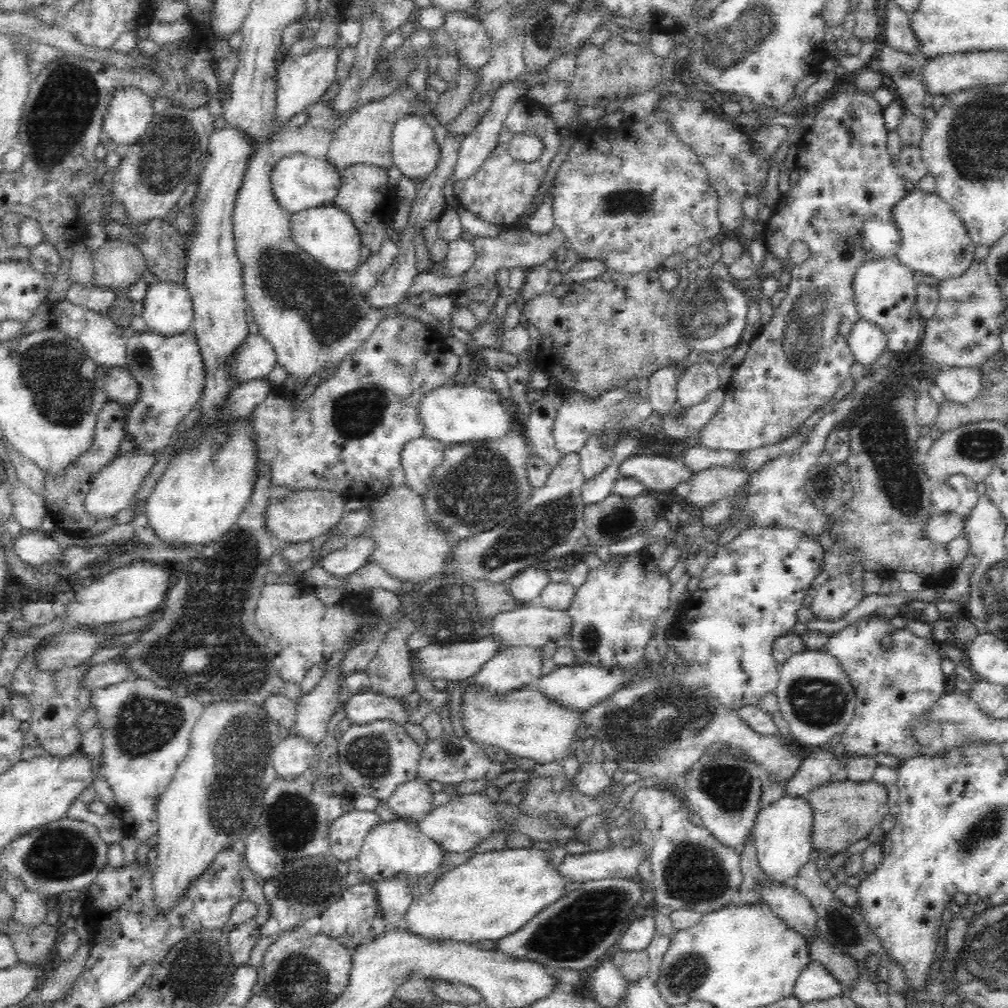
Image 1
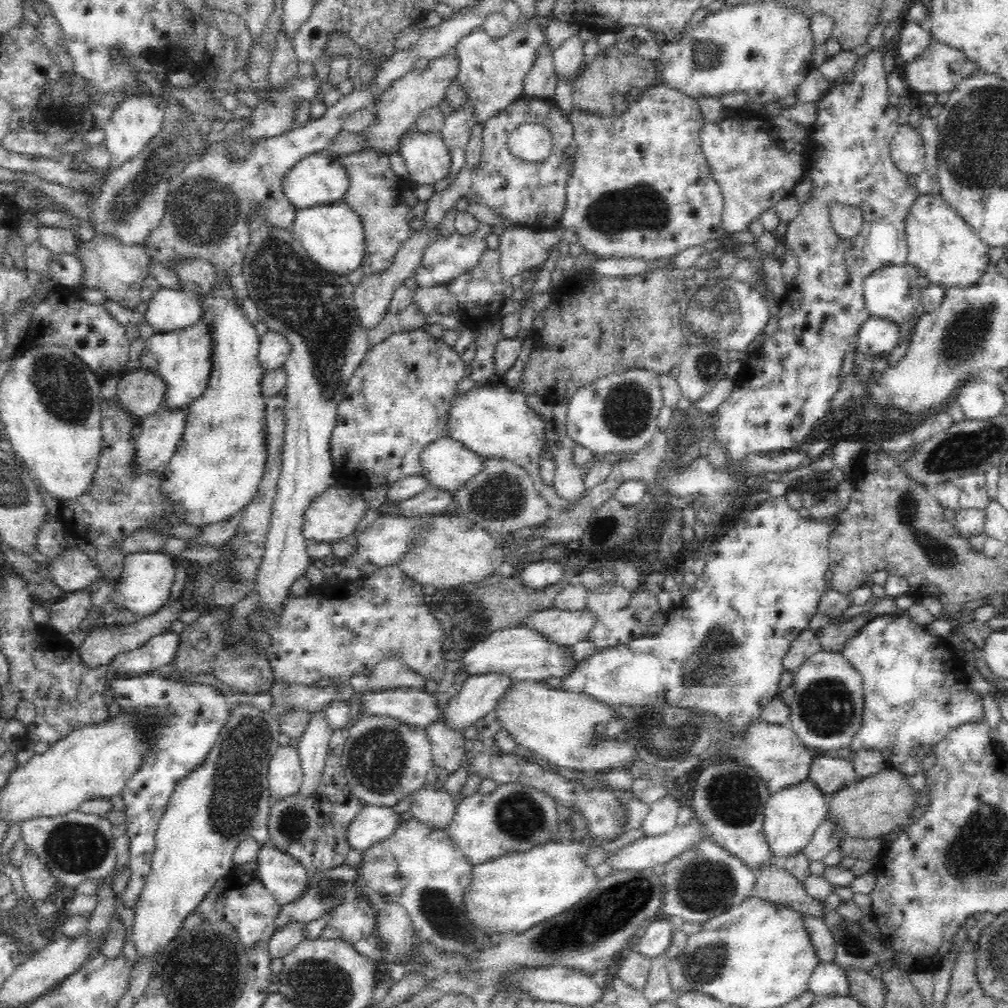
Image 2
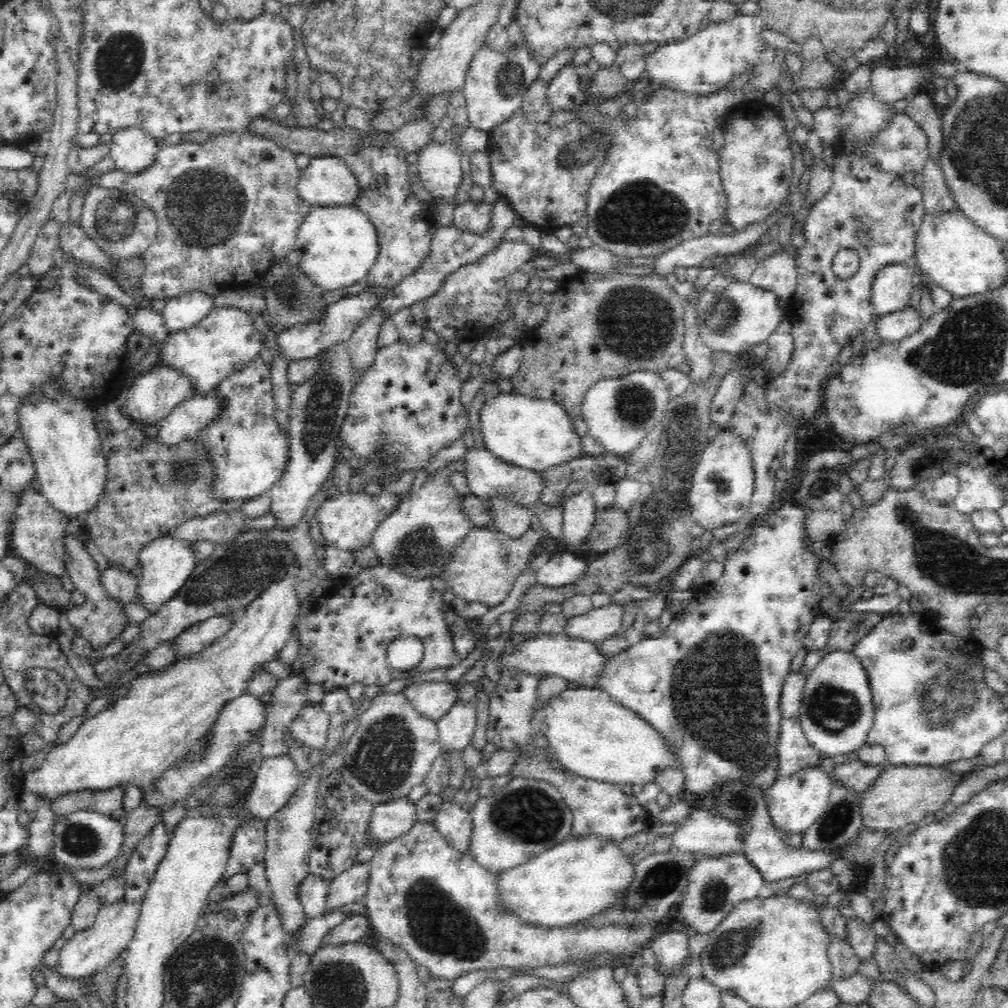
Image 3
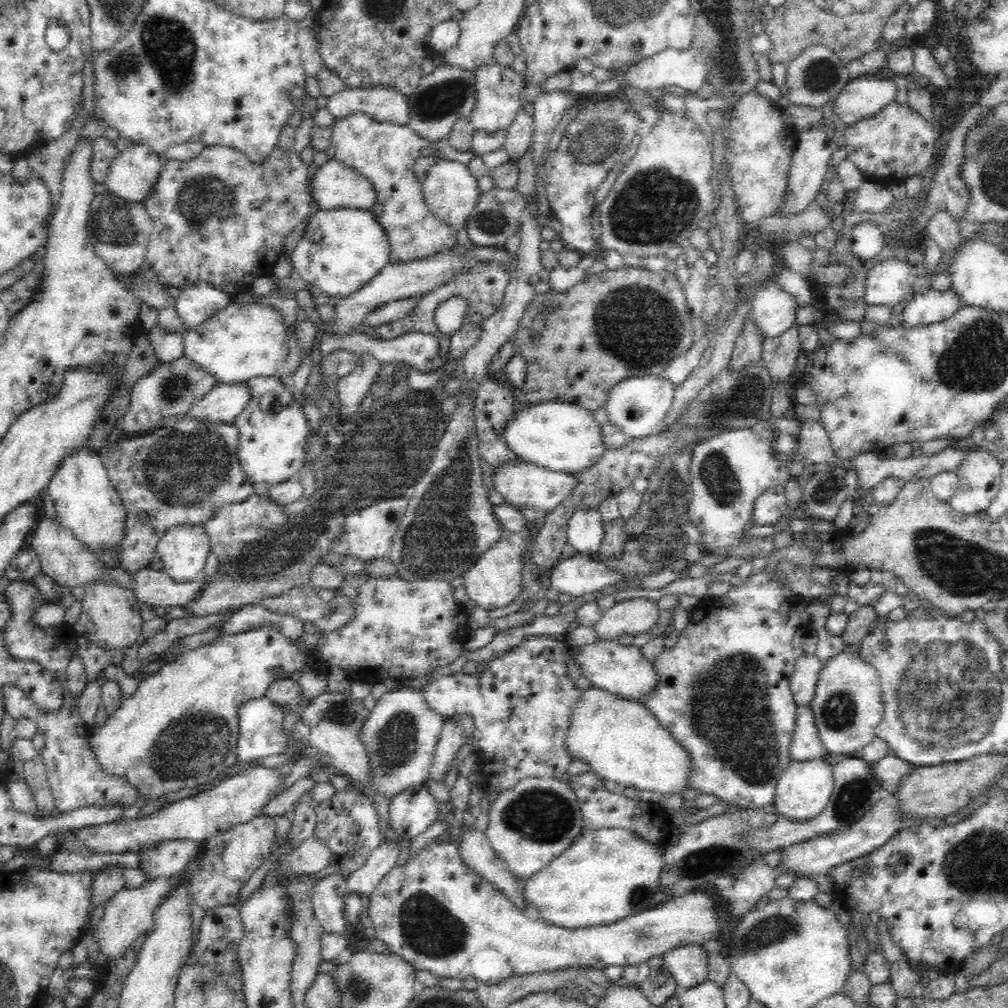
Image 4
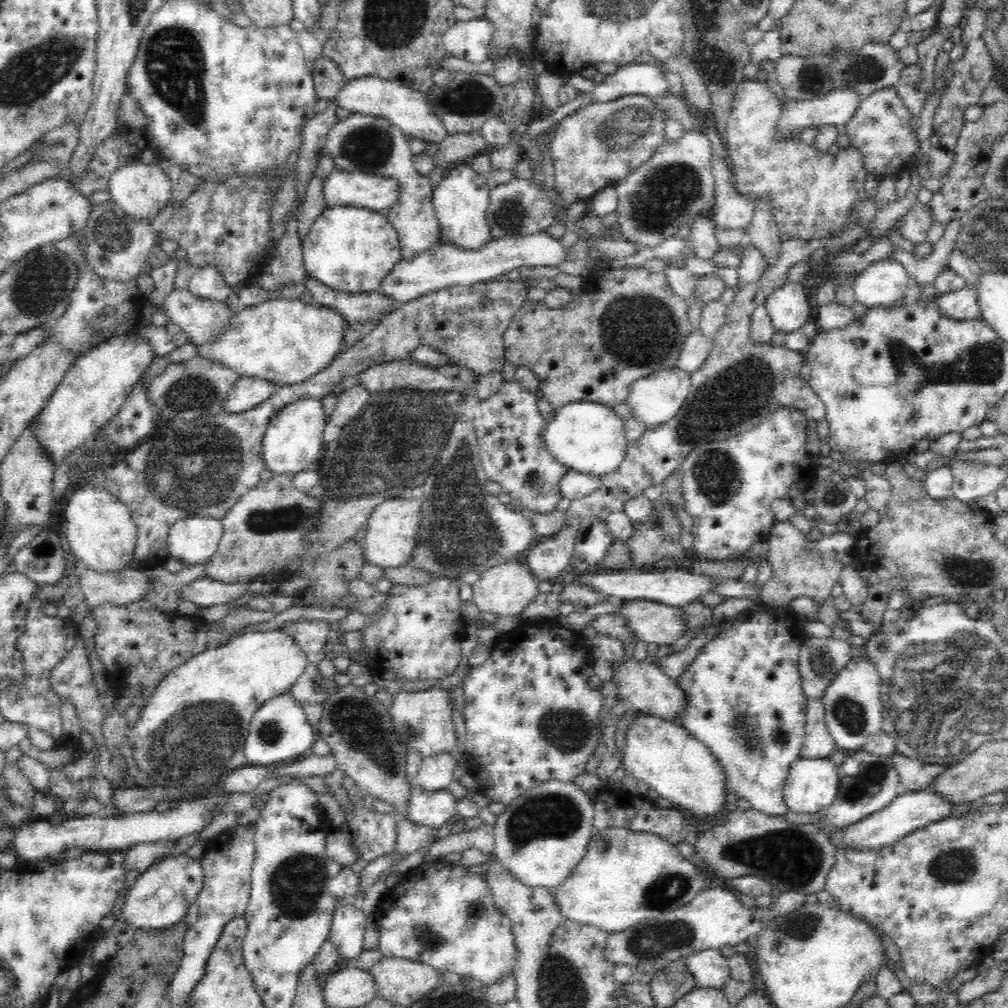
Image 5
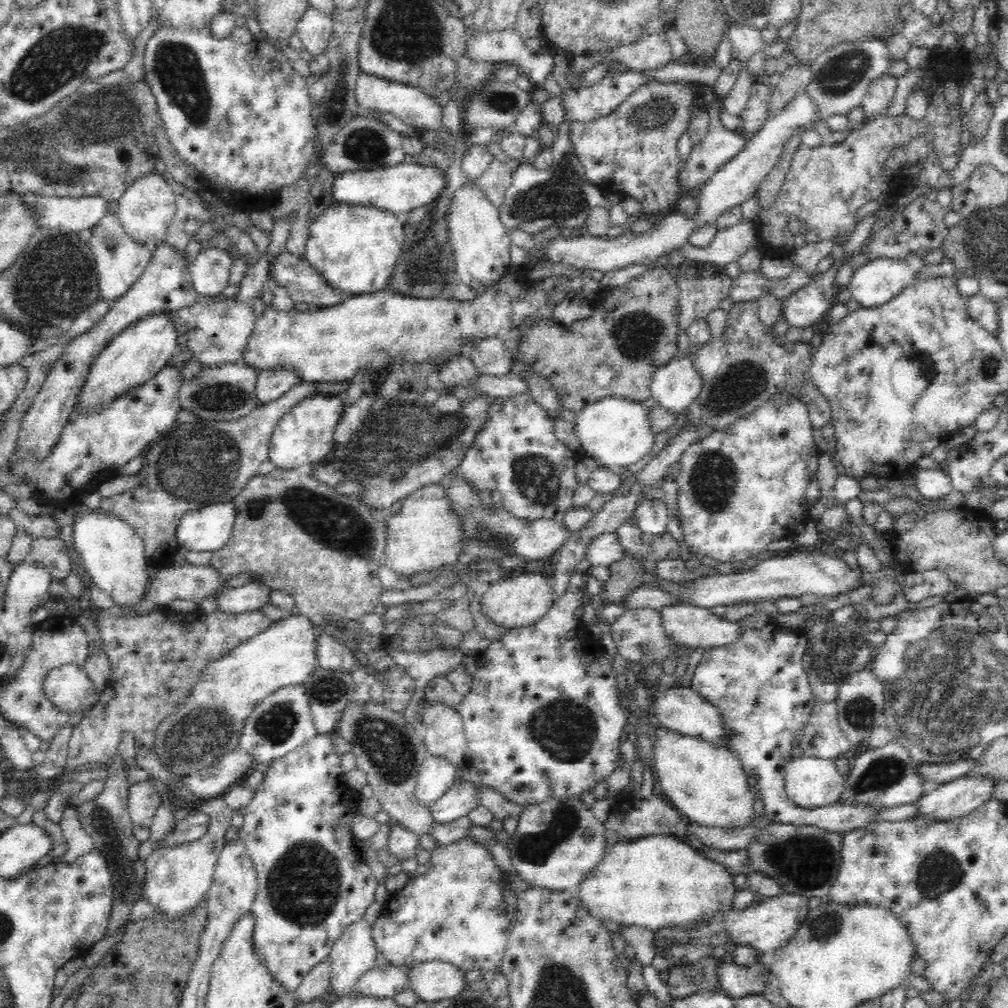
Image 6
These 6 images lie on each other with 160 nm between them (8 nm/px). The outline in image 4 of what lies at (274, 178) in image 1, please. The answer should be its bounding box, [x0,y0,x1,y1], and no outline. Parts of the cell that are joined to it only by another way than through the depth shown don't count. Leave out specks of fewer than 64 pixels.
[309,159,374,209]

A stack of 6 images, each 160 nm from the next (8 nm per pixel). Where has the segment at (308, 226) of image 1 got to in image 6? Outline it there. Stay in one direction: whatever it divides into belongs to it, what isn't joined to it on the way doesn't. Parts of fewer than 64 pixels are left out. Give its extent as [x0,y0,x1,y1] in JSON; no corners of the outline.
[301,202,405,294]

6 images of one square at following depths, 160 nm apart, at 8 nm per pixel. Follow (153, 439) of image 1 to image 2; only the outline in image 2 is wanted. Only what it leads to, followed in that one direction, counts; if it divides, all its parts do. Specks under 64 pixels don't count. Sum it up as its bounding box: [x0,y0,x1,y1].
[138,322,211,413]

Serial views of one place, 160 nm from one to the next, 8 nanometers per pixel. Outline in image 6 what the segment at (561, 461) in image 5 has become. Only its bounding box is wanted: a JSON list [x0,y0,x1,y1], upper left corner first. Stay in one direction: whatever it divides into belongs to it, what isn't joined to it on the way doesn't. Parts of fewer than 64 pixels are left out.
[572,397,655,469]

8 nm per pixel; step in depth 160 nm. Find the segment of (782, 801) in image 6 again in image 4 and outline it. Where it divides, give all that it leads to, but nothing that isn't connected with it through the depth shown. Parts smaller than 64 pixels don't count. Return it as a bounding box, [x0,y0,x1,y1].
[629,566,816,808]

